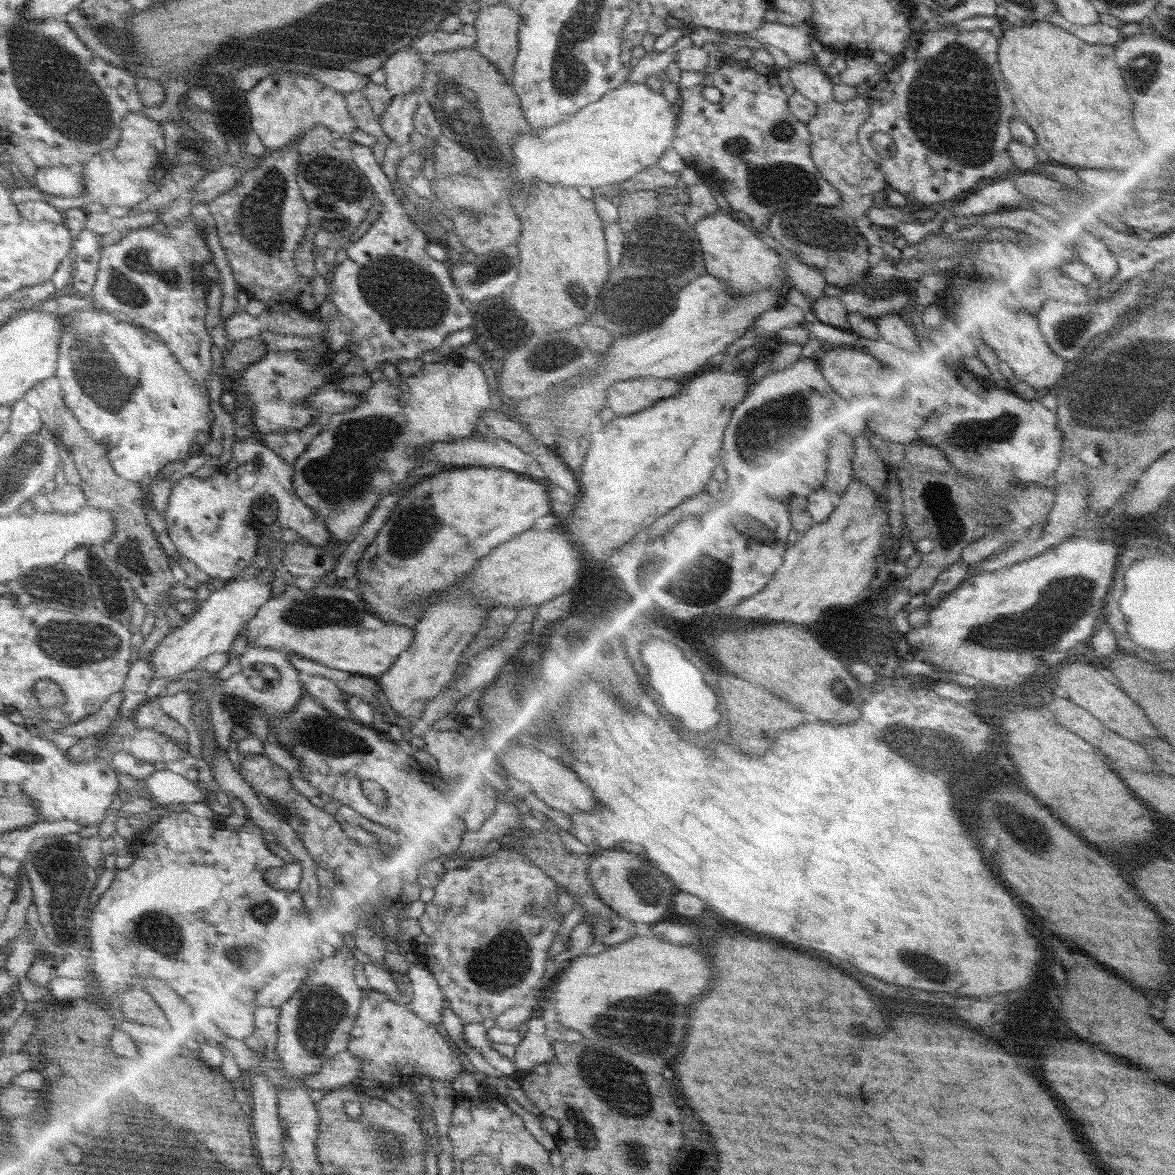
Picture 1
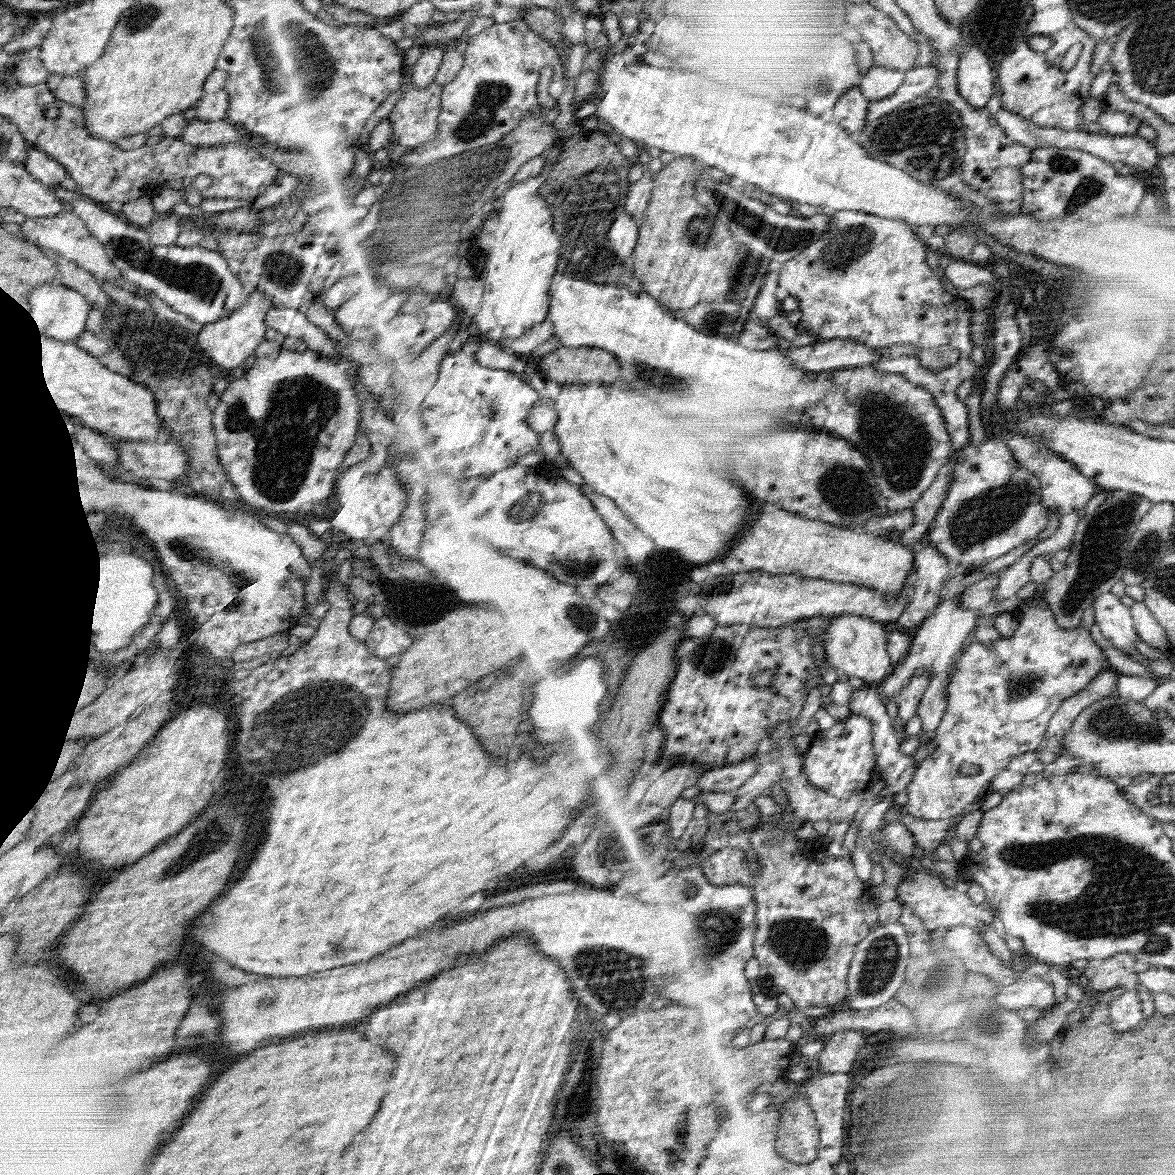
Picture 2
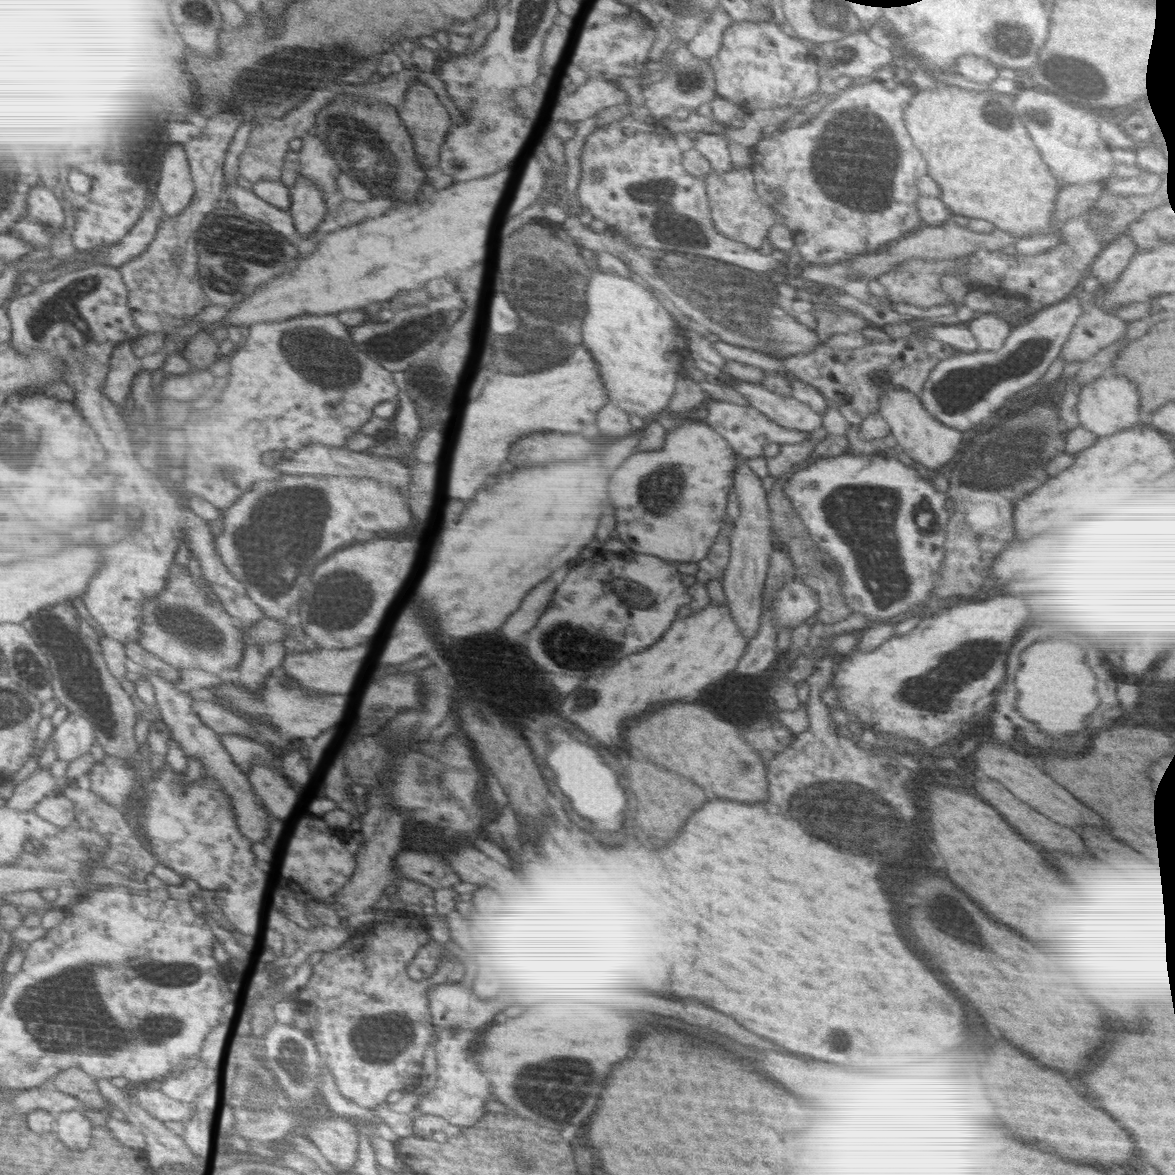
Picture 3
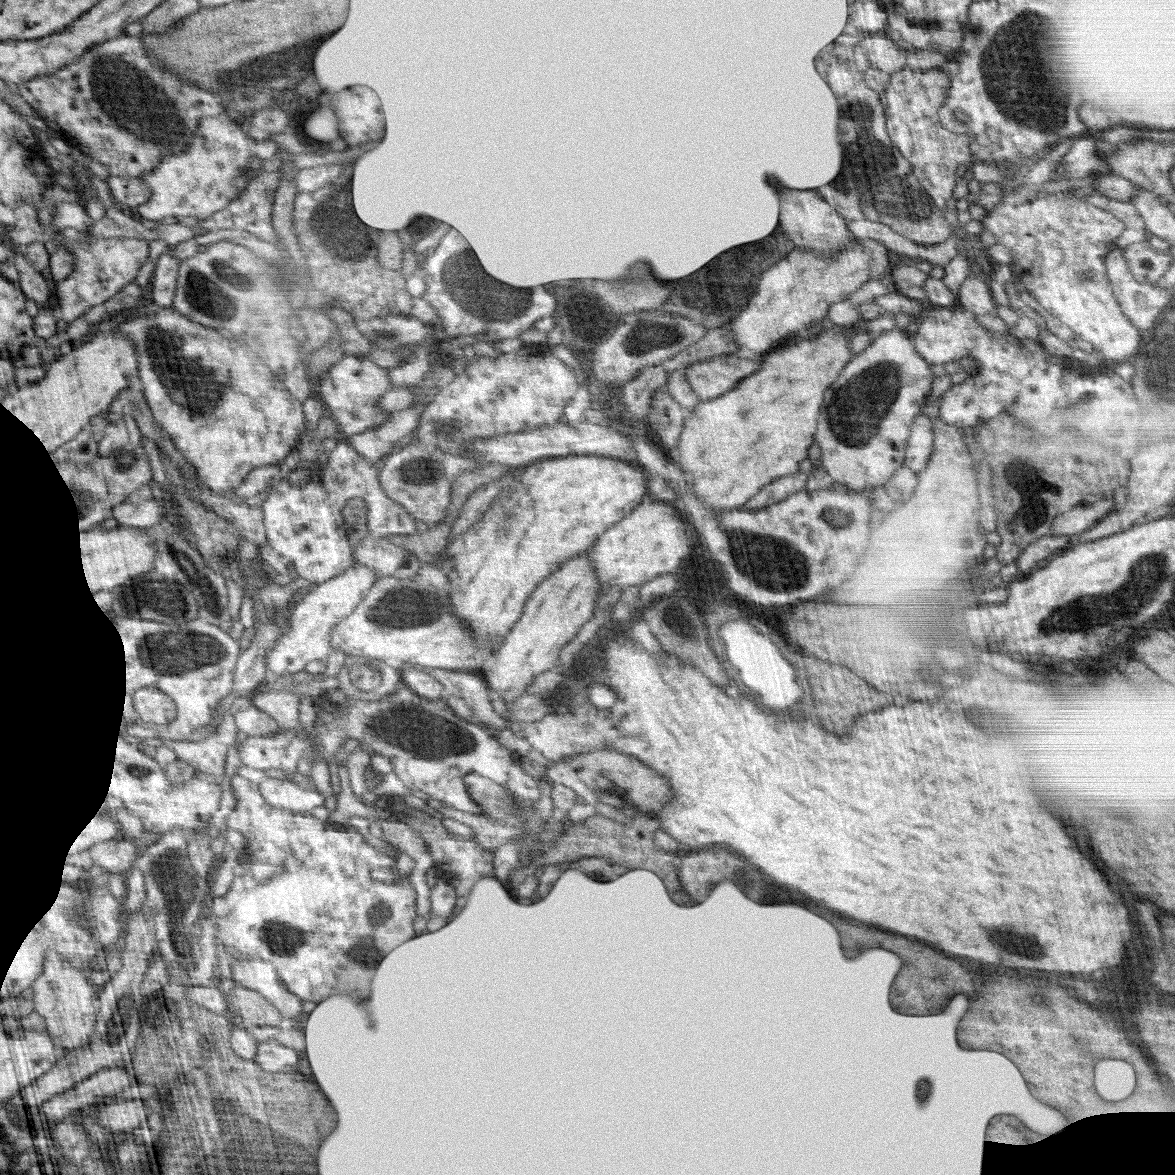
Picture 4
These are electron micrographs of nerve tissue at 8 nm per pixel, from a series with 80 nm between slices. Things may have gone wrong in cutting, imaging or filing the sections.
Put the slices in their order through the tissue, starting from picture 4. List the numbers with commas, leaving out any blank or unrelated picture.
4, 1, 3, 2

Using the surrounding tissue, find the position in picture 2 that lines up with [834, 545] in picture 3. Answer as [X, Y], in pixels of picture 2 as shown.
[329, 432]

